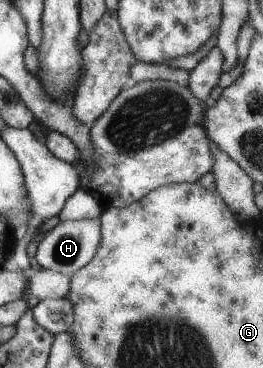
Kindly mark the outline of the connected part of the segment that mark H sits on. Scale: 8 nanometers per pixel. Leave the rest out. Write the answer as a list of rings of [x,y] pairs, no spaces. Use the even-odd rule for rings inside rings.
[[[98,218],[58,222],[38,242],[36,254],[34,254],[36,264],[40,268],[44,268],[44,270],[52,270],[56,274],[64,274],[64,276],[70,277],[76,270],[87,264],[90,258],[96,253],[100,239],[99,227]]]

